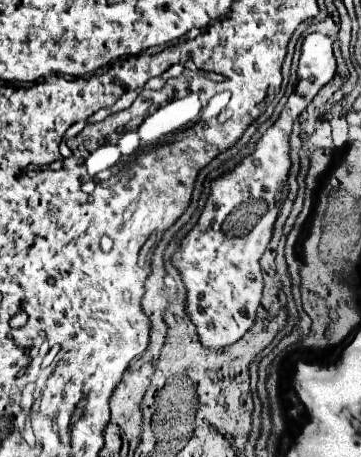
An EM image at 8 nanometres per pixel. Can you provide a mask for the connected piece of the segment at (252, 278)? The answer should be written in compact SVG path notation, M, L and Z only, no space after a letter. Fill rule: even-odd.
M309 34L303 42L295 92L289 96L279 120L261 136L251 156L211 186L211 196L197 226L183 238L179 252L173 256L173 264L179 268L187 286L187 314L197 326L201 344L209 348L237 342L255 322L255 310L261 304L263 292L259 258L271 242L275 220L289 188L291 126L335 72L337 62L331 38Z

